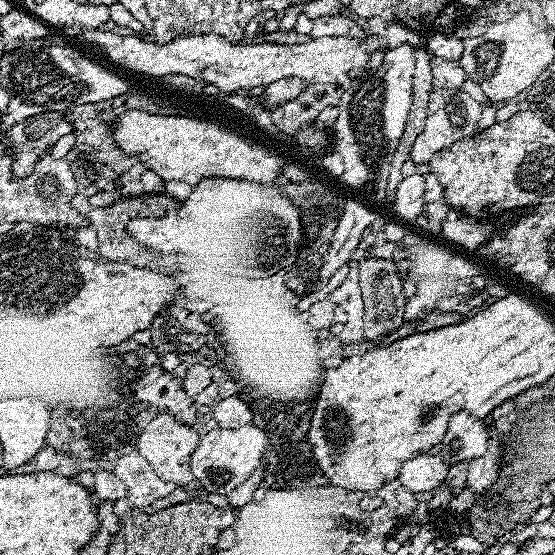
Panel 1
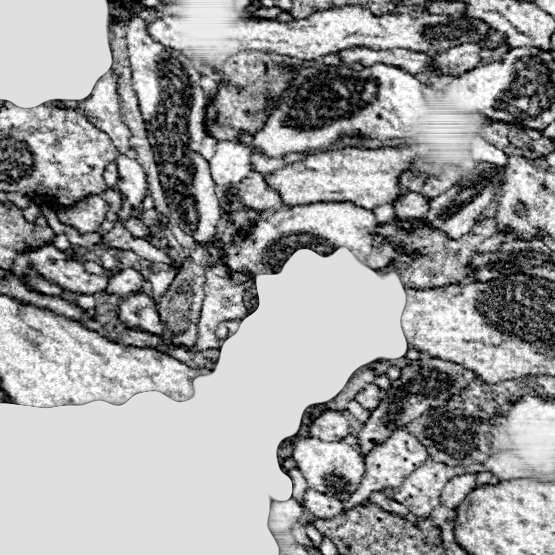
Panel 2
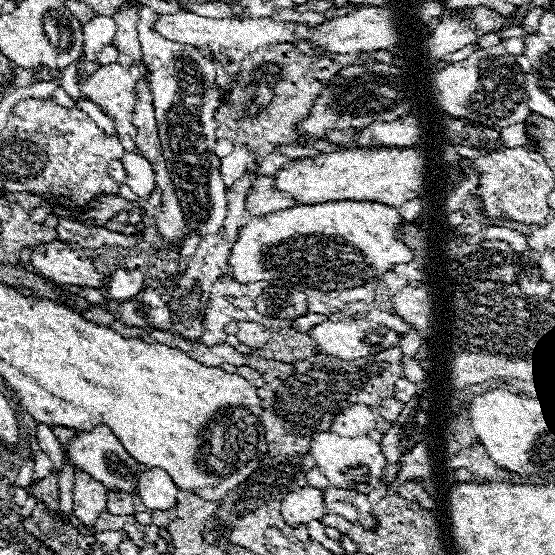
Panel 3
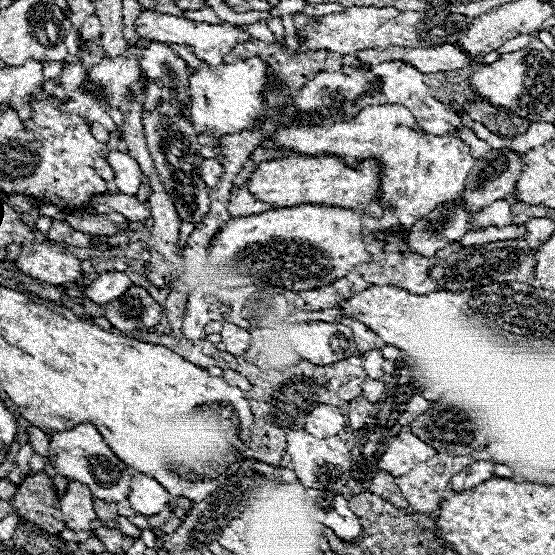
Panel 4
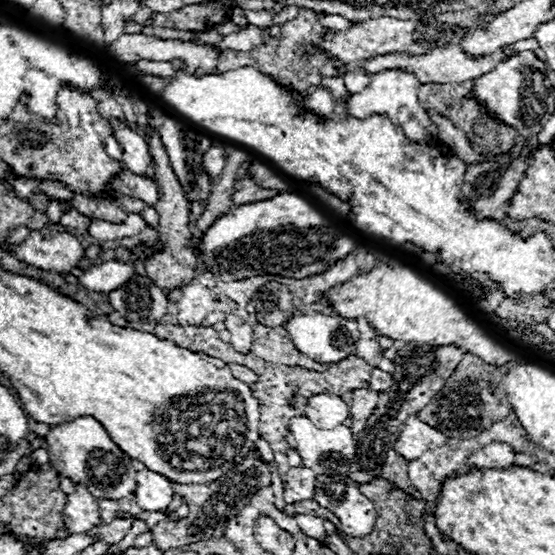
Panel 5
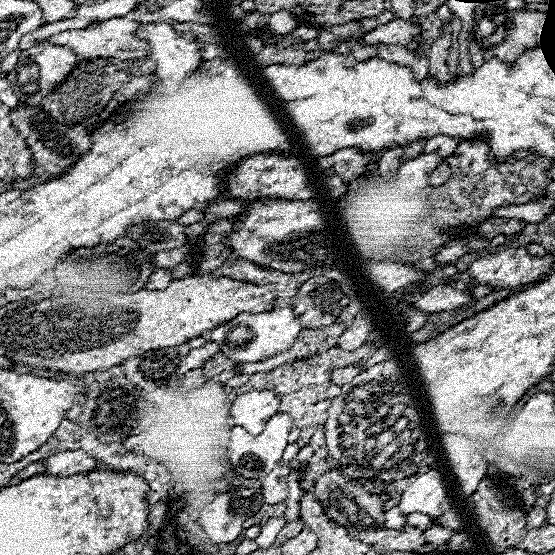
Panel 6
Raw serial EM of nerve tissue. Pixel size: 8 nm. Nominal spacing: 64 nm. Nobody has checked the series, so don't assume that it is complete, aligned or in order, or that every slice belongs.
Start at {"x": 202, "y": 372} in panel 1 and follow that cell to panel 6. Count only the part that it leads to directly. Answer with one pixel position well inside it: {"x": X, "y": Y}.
{"x": 193, "y": 379}

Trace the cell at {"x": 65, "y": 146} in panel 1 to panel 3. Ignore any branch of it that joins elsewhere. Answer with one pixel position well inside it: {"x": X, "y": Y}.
{"x": 366, "y": 94}

